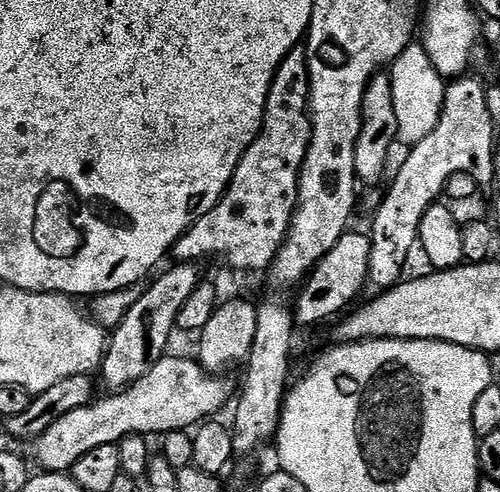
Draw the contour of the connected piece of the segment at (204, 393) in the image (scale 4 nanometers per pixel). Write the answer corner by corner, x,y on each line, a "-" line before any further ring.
166,355
154,367
150,367
150,371
146,371
146,375
142,375
142,379
138,379
133,385
113,392
111,395
104,395
101,399
93,400
92,404
86,407
78,407
78,411
70,411
70,415
62,415
62,419
58,419
58,423
54,423
50,427
46,427
46,431
42,436
36,438
34,448
36,448
36,457
40,460
39,468
50,473
62,473
71,470
74,463
78,463
78,459
82,459
82,455
86,455
86,451
94,451
94,447
102,447
103,445
115,445
124,437
129,437
135,433
141,435
163,435
165,433
173,433
179,429
185,431
191,430
193,427
217,416
216,413
224,404
231,402
234,397
234,389
226,385
224,379
215,373
208,372
199,360
188,357
172,357

